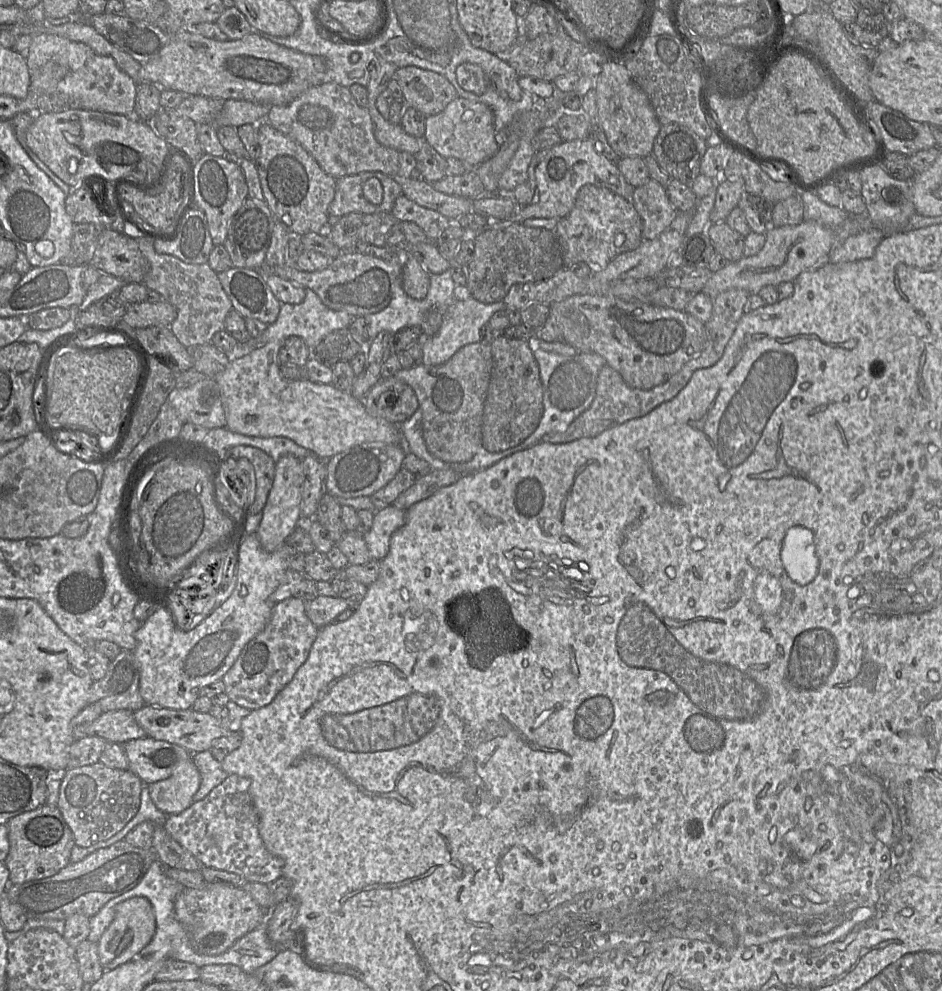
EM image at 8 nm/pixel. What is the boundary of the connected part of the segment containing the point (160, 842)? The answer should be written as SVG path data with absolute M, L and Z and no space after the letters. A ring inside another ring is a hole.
M156 825L154 829L152 848L165 867L187 871L200 871L205 867L194 855L174 840L162 825Z

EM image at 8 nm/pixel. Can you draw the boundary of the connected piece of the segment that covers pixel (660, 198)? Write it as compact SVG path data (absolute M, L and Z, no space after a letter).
M651 178L634 189L633 205L642 220L643 239L659 236L678 214L669 200L666 188Z

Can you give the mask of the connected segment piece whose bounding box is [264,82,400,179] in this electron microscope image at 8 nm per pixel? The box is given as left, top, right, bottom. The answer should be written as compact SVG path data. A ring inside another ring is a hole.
M333 82L311 86L290 103L272 106L264 121L300 144L334 179L367 171L397 177L399 152L376 140L368 108L357 104L348 87Z

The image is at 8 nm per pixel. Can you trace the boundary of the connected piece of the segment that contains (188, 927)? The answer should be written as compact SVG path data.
M208 883L204 888L185 887L175 897L174 916L184 927L191 947L202 955L220 955L245 934L264 925L267 911L242 888Z

